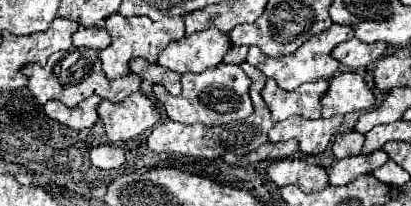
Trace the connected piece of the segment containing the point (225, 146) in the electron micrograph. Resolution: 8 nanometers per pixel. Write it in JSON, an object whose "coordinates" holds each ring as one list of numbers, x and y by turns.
{"coordinates":[[247,62,241,63,240,67,246,71,246,75,252,79,252,105,254,105,254,113,240,123,230,123,230,125,222,125,222,127,204,127,204,125,182,125,182,123,174,123,174,121,164,121,160,125,156,125,148,137,148,147,156,153,176,153,176,155,188,155,188,157,204,157,204,159,216,159,222,157,224,153,250,153,254,149,258,149,260,145,264,145,268,141,268,131,276,125,276,121,272,121,270,109,266,107,264,99,262,99,262,89,266,85,266,77,264,73,260,73,256,67,252,67]]}

